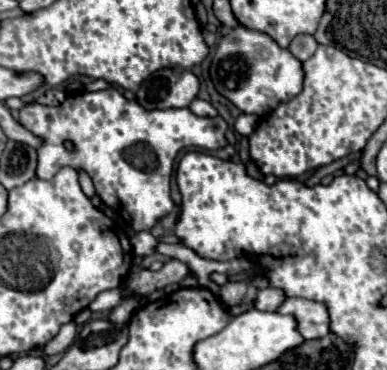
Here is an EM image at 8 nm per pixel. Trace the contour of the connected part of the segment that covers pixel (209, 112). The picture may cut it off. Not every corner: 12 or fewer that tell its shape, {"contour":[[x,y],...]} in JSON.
{"contour":[[196,98],[188,106],[196,116],[216,116],[210,102]]}

